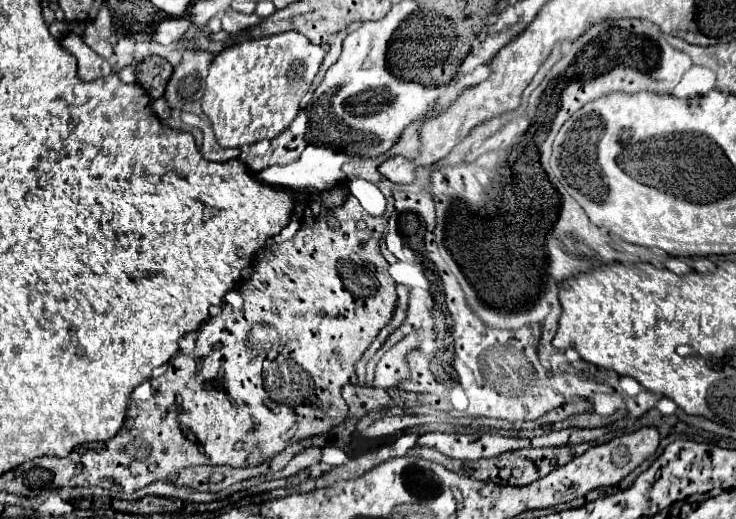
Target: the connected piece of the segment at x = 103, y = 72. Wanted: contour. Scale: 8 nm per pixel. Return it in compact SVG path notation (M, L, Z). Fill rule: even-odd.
M68 34L62 38L62 46L72 52L78 60L78 76L82 80L96 80L112 73L112 62L96 54L76 34Z

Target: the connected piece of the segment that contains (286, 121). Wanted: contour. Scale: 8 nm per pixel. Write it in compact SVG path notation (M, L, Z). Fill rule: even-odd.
M282 32L260 40L248 40L242 44L228 46L220 54L216 54L206 78L202 110L212 120L212 128L218 144L224 148L238 148L244 144L272 140L278 134L282 134L296 118L300 110L300 102L304 94L310 90L310 84L318 74L322 60L324 60L322 46L312 44L300 32Z

